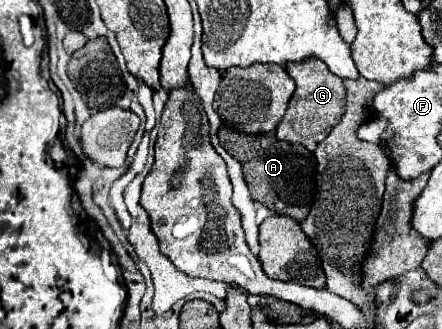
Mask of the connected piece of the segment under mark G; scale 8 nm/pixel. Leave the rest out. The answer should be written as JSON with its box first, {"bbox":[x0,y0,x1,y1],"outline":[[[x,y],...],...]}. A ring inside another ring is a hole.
{"bbox":[278,58,346,152],"outline":[[[308,58],[306,62],[294,62],[294,64],[290,62],[286,70],[290,78],[296,82],[296,90],[288,102],[288,110],[284,118],[278,124],[278,136],[280,140],[302,144],[310,152],[314,152],[316,146],[342,120],[344,104],[346,104],[344,80],[338,78],[336,74],[330,74],[330,70],[326,70],[326,64],[318,62],[318,58]]]}

